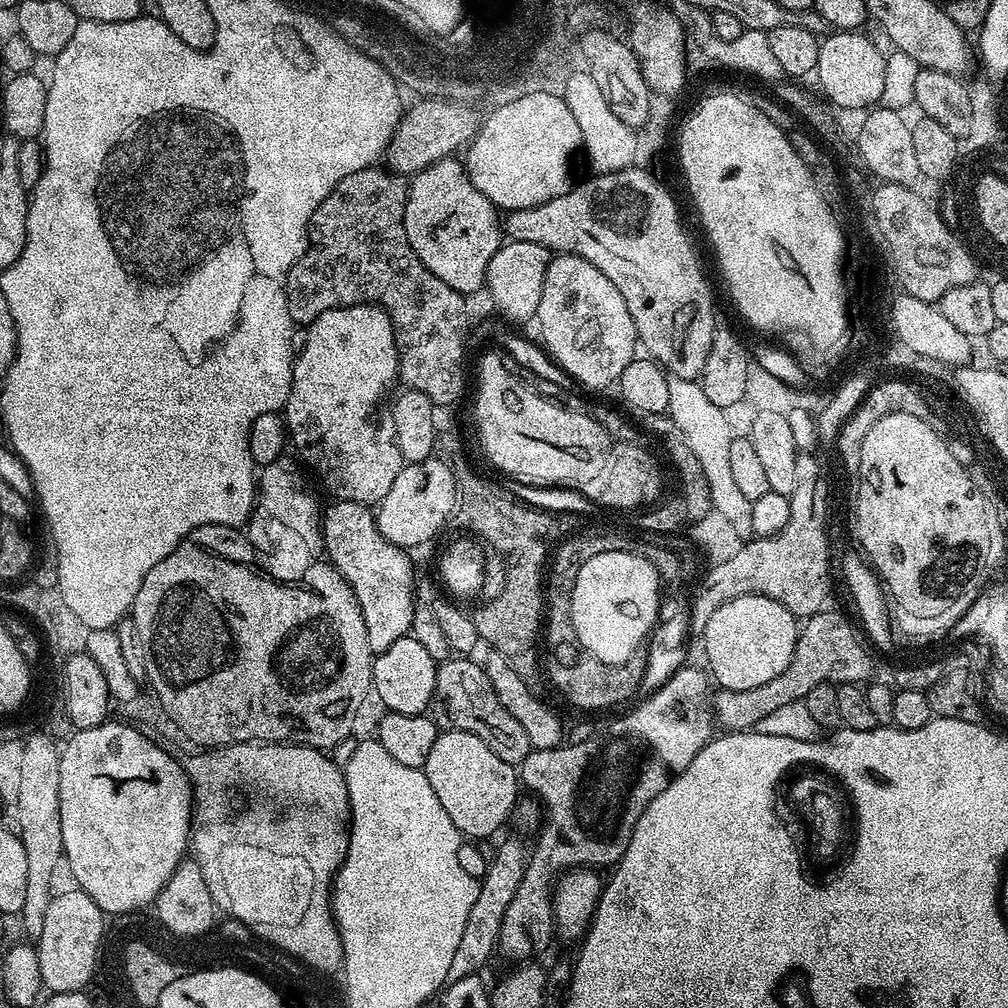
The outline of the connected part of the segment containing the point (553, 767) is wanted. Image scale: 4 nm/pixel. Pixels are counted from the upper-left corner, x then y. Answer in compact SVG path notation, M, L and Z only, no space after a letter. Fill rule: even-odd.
M685 666L675 672L657 692L651 693L633 712L620 716L605 732L589 735L577 744L568 742L558 748L542 750L537 748L518 766L518 780L529 788L542 805L542 823L535 837L536 849L531 849L524 865L524 876L518 883L502 924L498 943L499 955L509 956L512 962L524 962L544 948L554 937L554 917L552 914L553 889L544 883L555 881L569 870L601 870L609 864L620 863L626 846L638 826L638 818L650 806L650 802L663 790L668 781L682 775L694 762L694 758L714 739L714 692L708 689L710 676L703 667Z

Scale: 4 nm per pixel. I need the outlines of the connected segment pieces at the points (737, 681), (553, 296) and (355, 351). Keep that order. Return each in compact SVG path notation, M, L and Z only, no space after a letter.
M739 596L714 610L710 622L702 633L704 656L708 659L707 671L717 685L726 690L754 690L754 686L766 686L770 678L778 678L782 670L790 666L794 658L794 646L798 635L798 620L786 606L765 596Z
M579 258L549 259L534 324L540 327L539 339L548 355L575 383L588 388L615 385L638 352L634 318L630 318L622 294L598 266Z
M355 304L318 314L318 318L307 325L306 332L308 337L301 348L299 345L292 365L290 394L282 409L291 447L293 444L295 455L316 471L332 498L379 505L380 500L390 494L394 478L398 478L406 463L398 450L396 431L391 423L372 417L384 391L397 383L400 370L400 354L396 351L396 335L392 332L390 318L378 304Z

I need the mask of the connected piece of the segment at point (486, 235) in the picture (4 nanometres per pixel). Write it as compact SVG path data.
M445 158L411 177L404 225L414 254L434 278L442 278L446 286L465 294L484 288L486 266L502 243L502 216L470 182L461 161Z

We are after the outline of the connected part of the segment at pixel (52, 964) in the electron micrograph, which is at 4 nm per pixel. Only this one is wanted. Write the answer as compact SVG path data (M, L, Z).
M73 890L64 892L61 896L52 896L45 907L45 917L42 928L38 932L40 944L35 945L38 954L38 970L40 983L49 993L60 992L63 989L76 988L88 979L92 968L92 956L95 948L84 942L84 900L85 892Z

